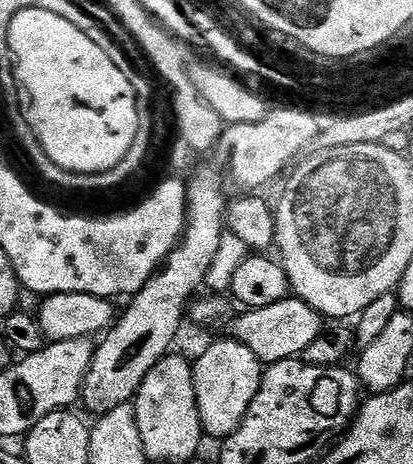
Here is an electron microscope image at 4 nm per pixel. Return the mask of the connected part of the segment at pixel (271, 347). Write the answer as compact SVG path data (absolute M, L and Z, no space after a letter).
M298 298L273 302L273 306L248 308L240 313L231 324L230 339L240 340L249 346L249 350L253 350L259 363L264 366L302 357L305 346L309 346L309 342L313 342L313 338L317 338L317 334L321 334L325 327L324 317Z

